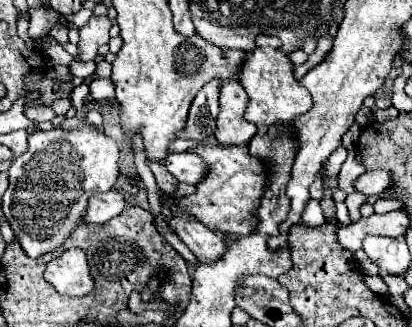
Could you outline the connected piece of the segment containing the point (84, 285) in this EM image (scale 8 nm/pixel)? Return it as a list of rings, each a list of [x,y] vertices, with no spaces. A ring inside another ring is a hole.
[[[82,249],[64,251],[60,257],[51,260],[46,265],[44,278],[58,289],[58,293],[66,295],[82,297],[94,289],[90,267]]]

